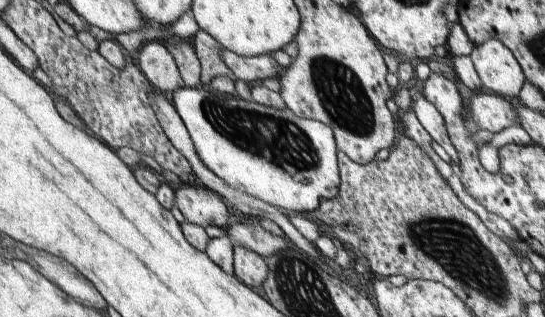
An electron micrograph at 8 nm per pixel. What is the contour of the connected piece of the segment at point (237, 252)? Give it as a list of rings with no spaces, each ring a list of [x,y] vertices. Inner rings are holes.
[[[238,243],[233,246],[233,266],[235,275],[248,287],[260,287],[269,277],[267,259]]]

